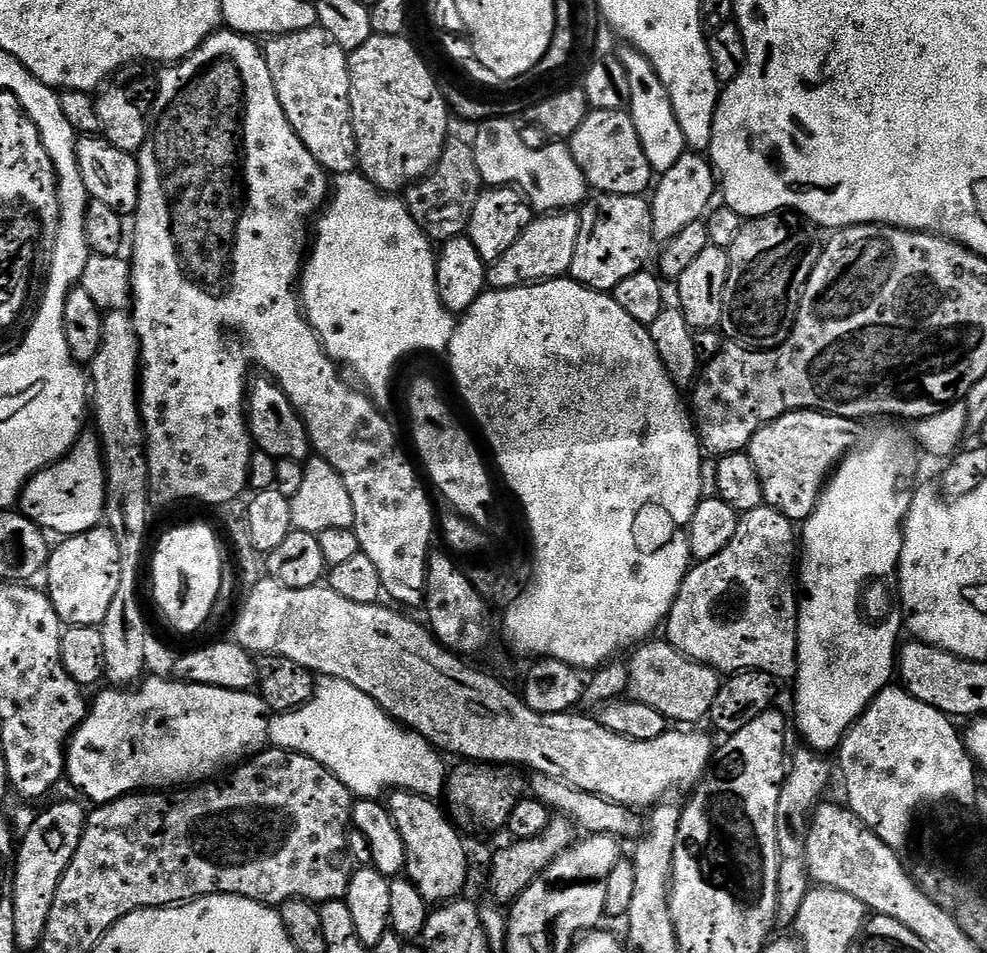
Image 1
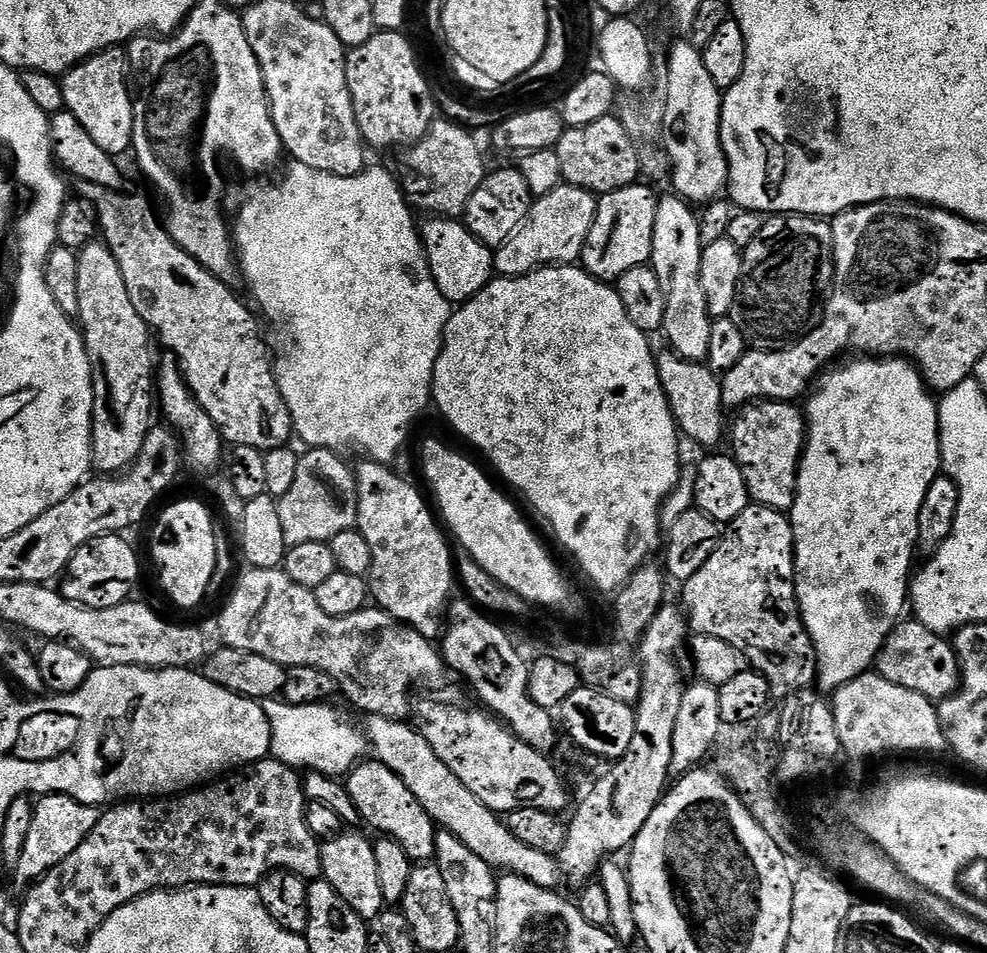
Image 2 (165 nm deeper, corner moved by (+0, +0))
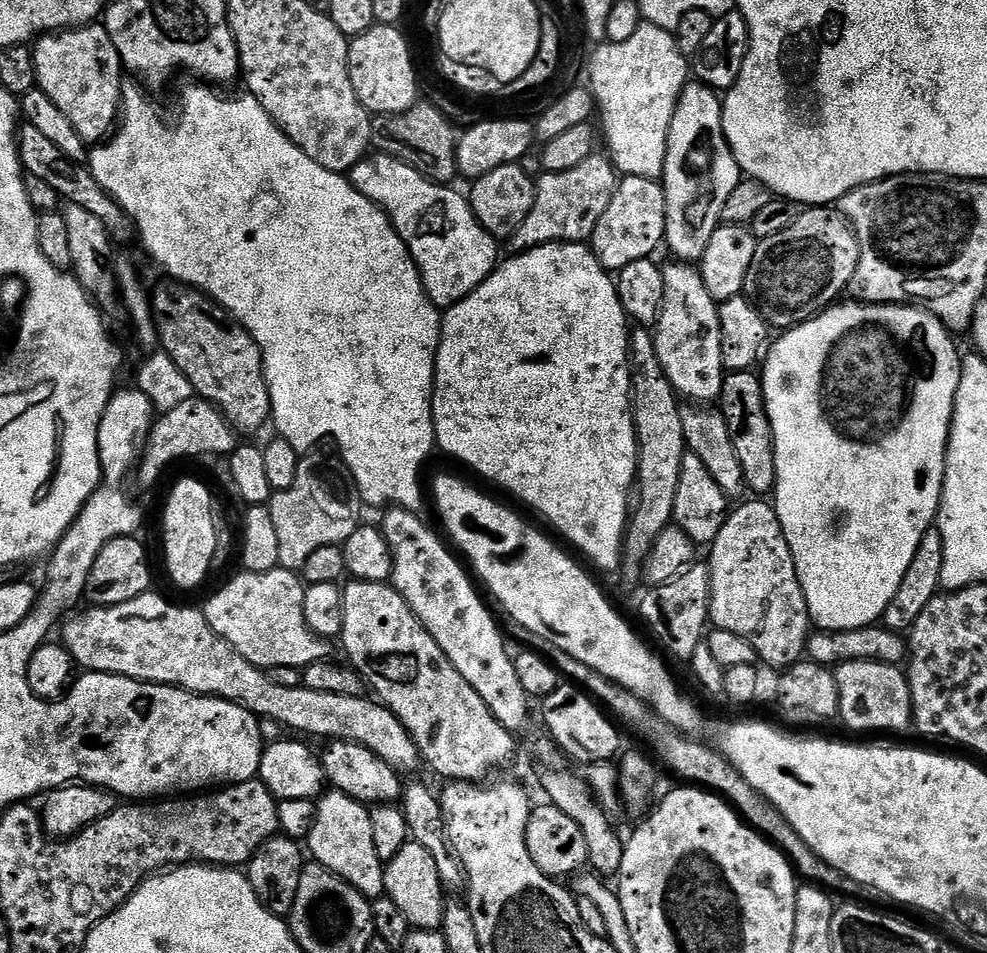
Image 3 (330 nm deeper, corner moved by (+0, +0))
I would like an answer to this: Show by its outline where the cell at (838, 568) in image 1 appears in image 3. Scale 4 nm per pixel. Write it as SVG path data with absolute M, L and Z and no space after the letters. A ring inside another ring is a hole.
M840 302L833 307L824 309L813 320L802 322L796 328L781 331L777 335L780 337L776 341L774 339L771 341L770 347L763 357L762 365L764 364L764 372L762 371L762 375L760 376L760 389L764 392L764 405L766 406L768 421L772 427L772 441L774 442L774 462L776 463L776 486L774 489L776 500L774 499L774 507L780 519L780 525L784 531L786 542L790 546L790 554L796 563L798 582L802 586L802 594L806 598L806 606L808 607L808 619L817 629L826 632L845 632L846 630L854 630L855 628L867 628L875 625L883 617L886 606L890 606L894 594L898 594L898 586L902 586L902 578L906 578L906 570L910 570L910 562L914 562L914 554L918 550L925 532L933 527L934 521L937 519L940 510L940 495L944 489L944 463L946 462L946 453L948 452L948 435L952 429L952 415L954 414L954 402L958 394L960 362L962 359L962 352L956 349L956 344L952 341L955 340L953 333L944 327L944 324L937 316L932 315L931 312L924 311L919 306L909 306L904 302L898 304L844 303Z

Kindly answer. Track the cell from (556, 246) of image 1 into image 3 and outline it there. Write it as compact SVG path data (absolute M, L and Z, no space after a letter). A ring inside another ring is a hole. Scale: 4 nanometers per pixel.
M594 154L582 162L582 166L574 166L574 170L544 174L536 180L536 197L534 210L526 214L526 222L518 226L511 238L510 247L513 253L528 252L543 244L579 244L591 241L594 230L598 226L598 218L606 214L606 206L610 206L610 198L614 198L618 183L618 171L607 155Z

